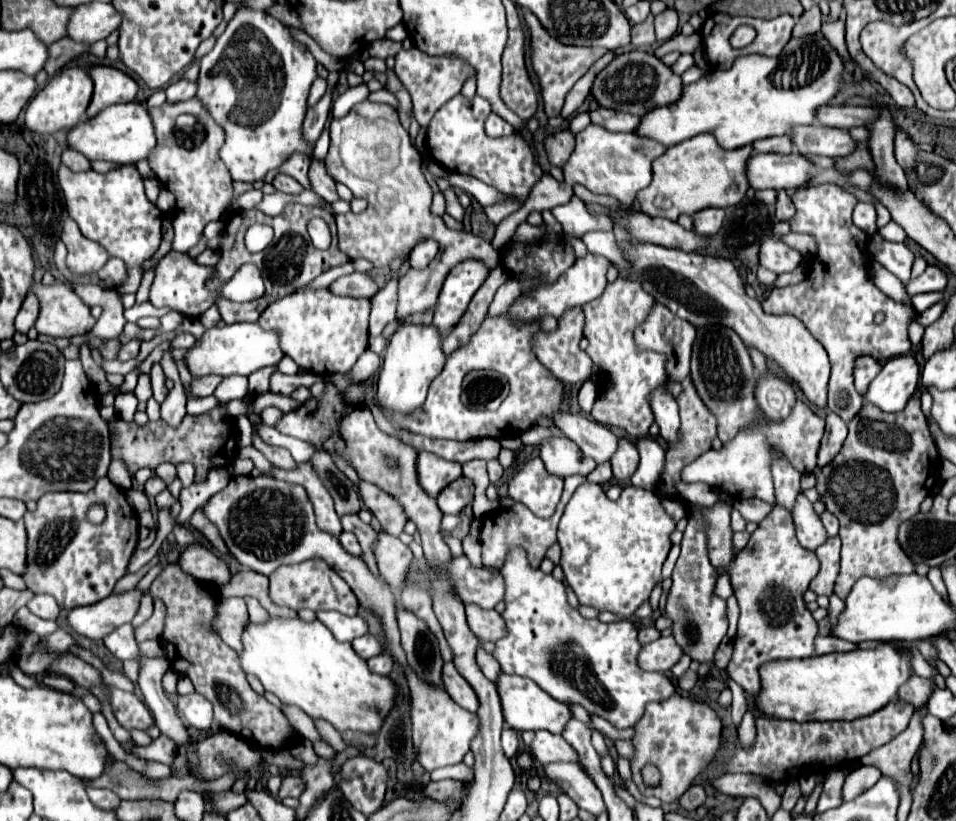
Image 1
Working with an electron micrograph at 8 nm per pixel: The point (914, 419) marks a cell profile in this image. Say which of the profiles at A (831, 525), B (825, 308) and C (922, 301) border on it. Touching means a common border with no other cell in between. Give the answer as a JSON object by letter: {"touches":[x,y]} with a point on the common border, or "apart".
{"A":{"touches":[837,520]},"B":{"touches":[858,411]},"C":"apart"}

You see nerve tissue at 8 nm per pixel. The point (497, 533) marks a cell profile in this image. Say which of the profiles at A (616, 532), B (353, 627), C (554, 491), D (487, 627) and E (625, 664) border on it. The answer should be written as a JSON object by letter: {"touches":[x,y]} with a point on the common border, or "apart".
{"A":{"touches":[564,510]},"B":"apart","C":{"touches":[543,517]},"D":"apart","E":{"touches":[526,557]}}

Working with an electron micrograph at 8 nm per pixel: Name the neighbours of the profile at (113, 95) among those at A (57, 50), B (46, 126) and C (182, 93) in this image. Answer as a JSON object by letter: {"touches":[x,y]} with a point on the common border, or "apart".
{"A":"apart","B":{"touches":[92,92]},"C":"apart"}

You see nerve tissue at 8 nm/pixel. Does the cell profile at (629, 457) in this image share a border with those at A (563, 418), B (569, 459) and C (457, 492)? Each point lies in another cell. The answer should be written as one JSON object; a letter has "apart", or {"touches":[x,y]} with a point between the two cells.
{"A":{"touches":[616,448]},"B":"apart","C":"apart"}

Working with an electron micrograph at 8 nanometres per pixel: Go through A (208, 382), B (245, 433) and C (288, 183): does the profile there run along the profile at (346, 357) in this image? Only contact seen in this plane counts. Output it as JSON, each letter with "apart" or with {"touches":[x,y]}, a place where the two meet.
{"A":"apart","B":"apart","C":"apart"}

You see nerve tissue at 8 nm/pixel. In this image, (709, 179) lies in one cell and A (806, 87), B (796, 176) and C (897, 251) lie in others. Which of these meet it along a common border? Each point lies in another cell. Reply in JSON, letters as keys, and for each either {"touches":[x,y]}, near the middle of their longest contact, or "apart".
{"A":{"touches":[716,141]},"B":{"touches":[745,170]},"C":"apart"}

